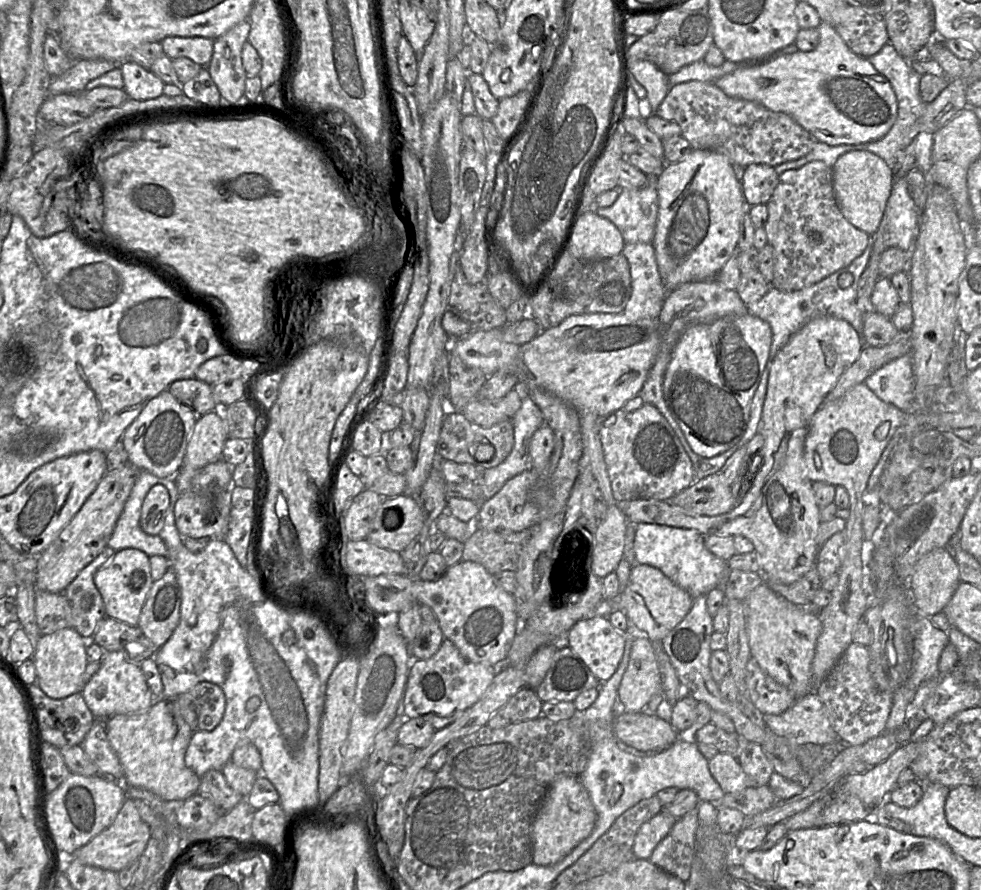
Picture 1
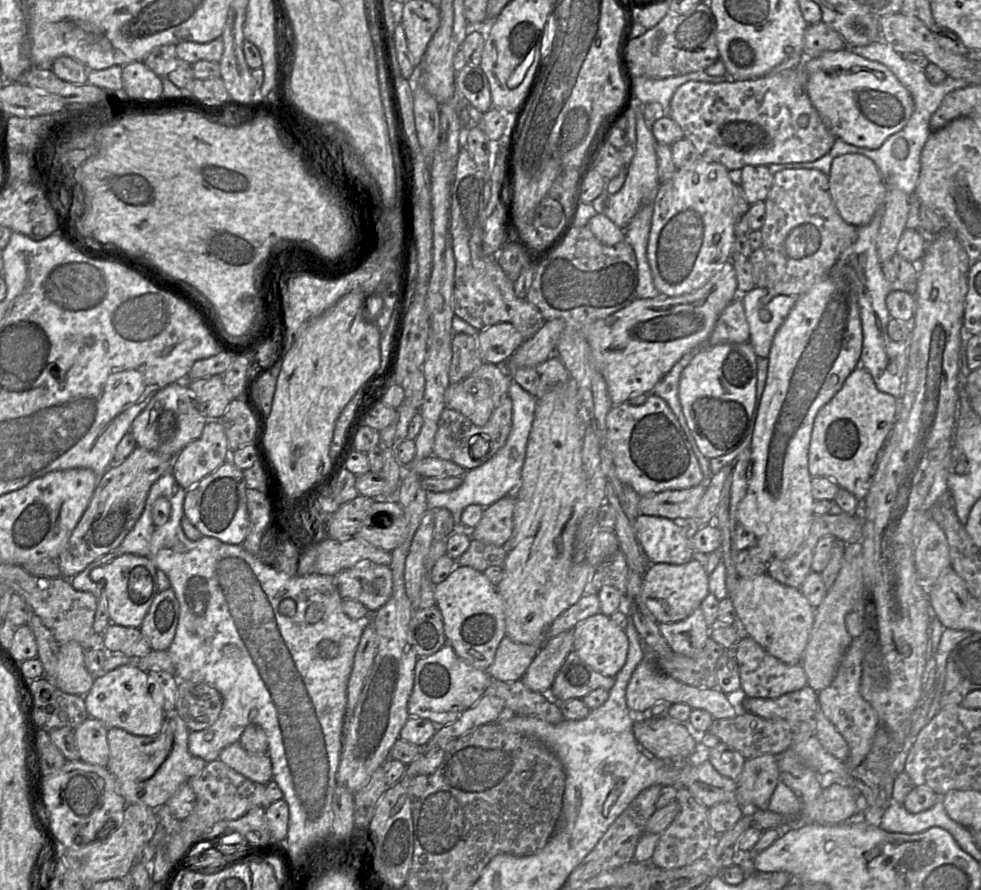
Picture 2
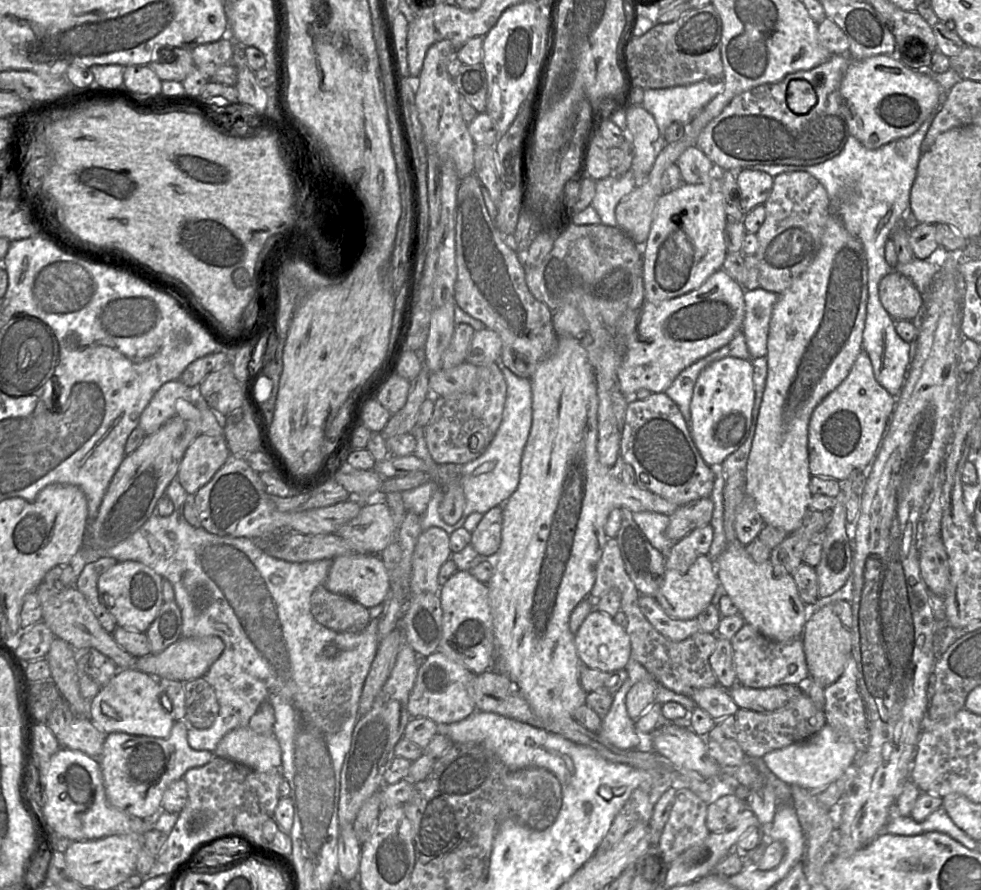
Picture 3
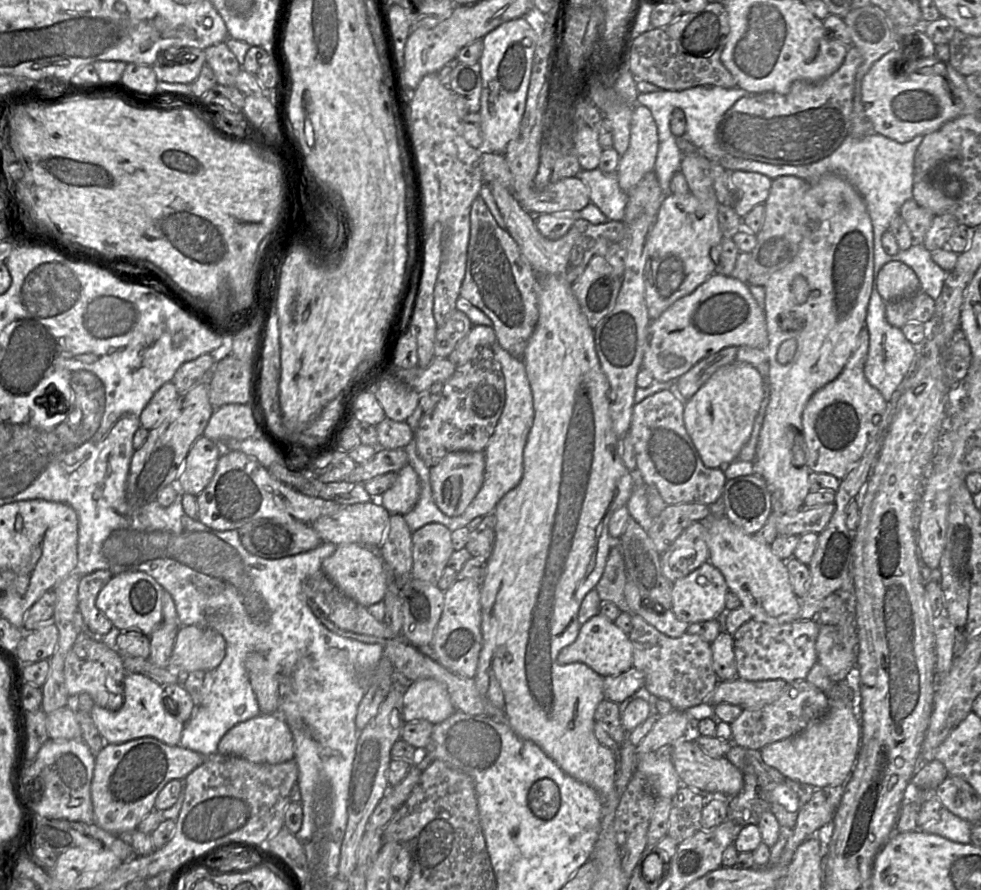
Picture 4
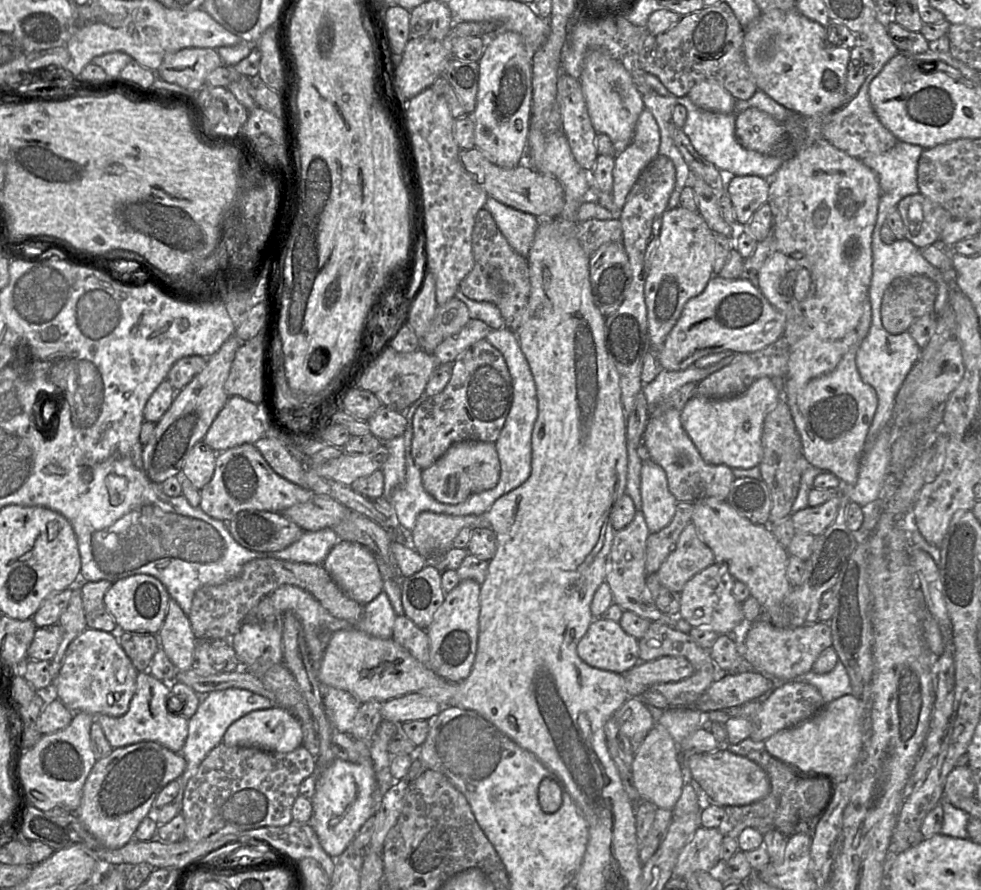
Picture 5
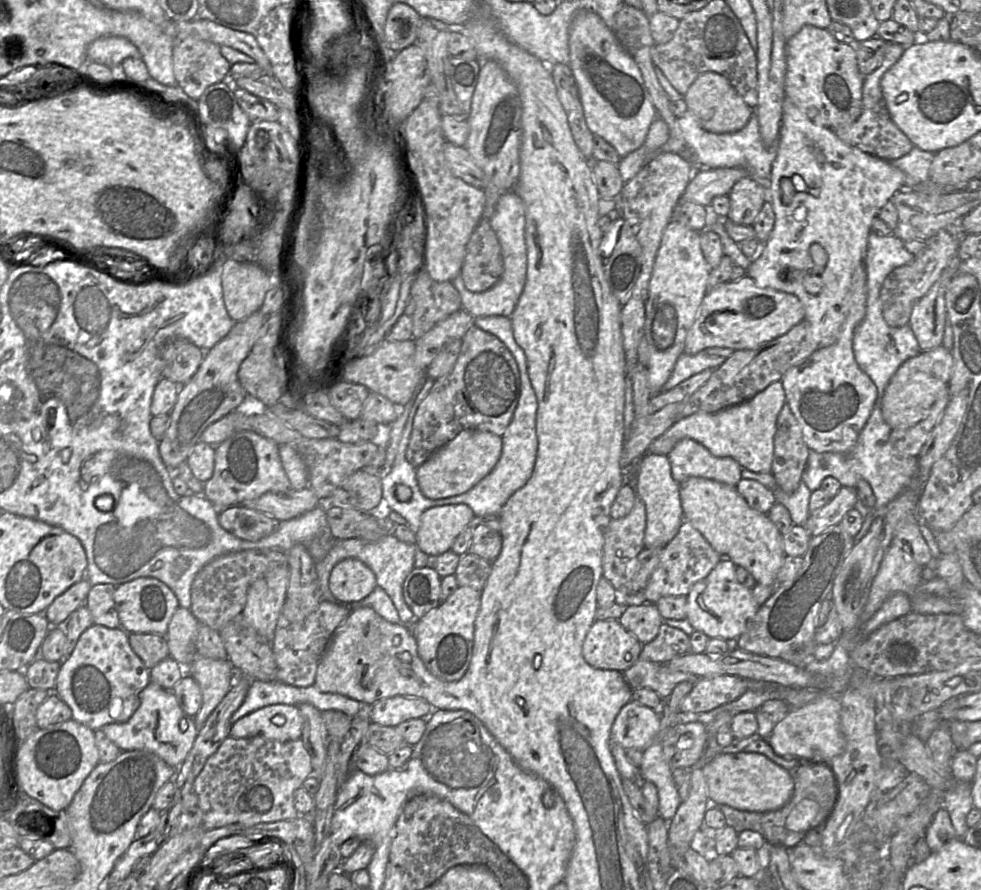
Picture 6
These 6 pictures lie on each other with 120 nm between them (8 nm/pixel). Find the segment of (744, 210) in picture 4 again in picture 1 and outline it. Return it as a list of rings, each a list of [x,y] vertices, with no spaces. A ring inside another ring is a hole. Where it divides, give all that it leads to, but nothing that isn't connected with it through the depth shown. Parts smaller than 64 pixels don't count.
[[[749,164],[741,180],[743,196],[751,206],[766,204],[771,198],[779,175],[774,167],[767,164]]]

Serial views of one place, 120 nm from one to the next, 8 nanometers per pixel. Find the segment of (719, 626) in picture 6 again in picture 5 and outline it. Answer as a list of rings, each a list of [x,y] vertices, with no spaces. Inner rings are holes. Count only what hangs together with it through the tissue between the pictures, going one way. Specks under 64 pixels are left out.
[[[713,563],[689,579],[680,592],[678,616],[692,627],[708,628],[720,634],[730,634],[734,629],[745,627],[742,603],[738,602],[732,589],[734,578],[723,563]]]

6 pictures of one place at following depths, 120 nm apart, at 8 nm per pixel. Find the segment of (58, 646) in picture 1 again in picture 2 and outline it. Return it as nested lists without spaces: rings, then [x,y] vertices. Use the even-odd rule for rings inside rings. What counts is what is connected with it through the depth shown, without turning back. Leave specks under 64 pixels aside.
[[[76,641],[60,643],[53,685],[62,692],[85,696],[95,677],[84,665],[85,649]]]

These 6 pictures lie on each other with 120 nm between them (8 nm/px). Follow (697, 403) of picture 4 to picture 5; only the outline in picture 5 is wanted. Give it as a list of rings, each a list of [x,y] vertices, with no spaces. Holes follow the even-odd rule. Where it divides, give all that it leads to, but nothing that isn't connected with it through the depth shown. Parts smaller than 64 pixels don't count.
[[[761,377],[742,394],[724,399],[694,395],[681,411],[681,424],[704,461],[711,465],[749,469],[760,464],[764,419],[782,397],[770,377]]]

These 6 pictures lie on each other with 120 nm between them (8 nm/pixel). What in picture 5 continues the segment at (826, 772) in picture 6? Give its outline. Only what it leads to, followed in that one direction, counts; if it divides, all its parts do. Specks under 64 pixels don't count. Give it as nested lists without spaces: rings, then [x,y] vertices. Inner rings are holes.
[[[765,749],[751,751],[747,758],[758,764],[768,775],[771,785],[770,793],[763,799],[745,806],[725,806],[727,814],[726,827],[737,837],[745,828],[754,828],[762,835],[776,829],[785,837],[795,834],[795,826],[799,821],[822,815],[832,792],[831,780],[818,774],[806,774],[798,768],[786,764]]]

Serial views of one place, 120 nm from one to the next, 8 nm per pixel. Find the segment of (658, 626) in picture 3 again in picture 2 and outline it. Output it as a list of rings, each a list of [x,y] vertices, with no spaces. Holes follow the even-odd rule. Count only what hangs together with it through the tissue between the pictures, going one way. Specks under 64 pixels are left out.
[[[701,607],[687,618],[675,623],[659,623],[661,635],[672,651],[687,657],[696,656],[710,637],[711,628],[707,625]]]

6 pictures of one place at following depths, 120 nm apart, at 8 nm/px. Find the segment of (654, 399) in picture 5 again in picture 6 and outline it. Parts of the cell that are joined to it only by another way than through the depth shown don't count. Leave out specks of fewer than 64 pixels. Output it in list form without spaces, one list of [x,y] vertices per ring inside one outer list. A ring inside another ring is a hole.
[[[701,351],[694,355],[681,354],[674,365],[671,375],[662,387],[667,391],[677,386],[691,376],[706,369],[716,369],[724,363],[726,357],[711,356]]]

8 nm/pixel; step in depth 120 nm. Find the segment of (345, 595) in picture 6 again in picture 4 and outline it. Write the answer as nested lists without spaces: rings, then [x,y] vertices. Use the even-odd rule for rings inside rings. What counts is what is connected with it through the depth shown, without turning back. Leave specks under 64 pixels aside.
[[[357,543],[337,545],[335,552],[323,560],[321,570],[343,593],[366,608],[384,601],[388,570],[377,549]]]

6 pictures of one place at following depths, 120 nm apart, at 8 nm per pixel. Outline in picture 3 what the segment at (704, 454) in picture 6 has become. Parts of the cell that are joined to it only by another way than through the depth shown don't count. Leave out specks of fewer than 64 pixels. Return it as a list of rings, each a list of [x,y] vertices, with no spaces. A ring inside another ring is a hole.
[[[665,392],[651,393],[644,400],[629,398],[620,457],[633,467],[637,486],[679,506],[708,498],[712,493],[714,473],[696,448],[678,406]]]

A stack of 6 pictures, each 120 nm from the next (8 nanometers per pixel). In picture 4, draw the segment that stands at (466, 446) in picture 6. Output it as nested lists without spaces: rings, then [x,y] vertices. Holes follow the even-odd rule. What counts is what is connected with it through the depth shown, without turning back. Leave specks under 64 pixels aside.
[[[454,451],[430,468],[430,483],[438,508],[449,517],[461,515],[480,491],[485,473],[483,451]]]

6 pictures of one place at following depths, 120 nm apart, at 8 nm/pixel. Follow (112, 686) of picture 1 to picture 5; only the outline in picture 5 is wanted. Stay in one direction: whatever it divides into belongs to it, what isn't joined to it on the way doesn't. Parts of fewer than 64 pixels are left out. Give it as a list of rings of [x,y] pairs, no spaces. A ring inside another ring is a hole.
[[[148,671],[138,672],[136,690],[127,712],[120,717],[95,716],[95,721],[101,726],[113,749],[151,741],[159,743],[173,752],[181,753],[188,735],[189,719],[168,711],[166,700],[169,695],[170,684],[157,680]]]

